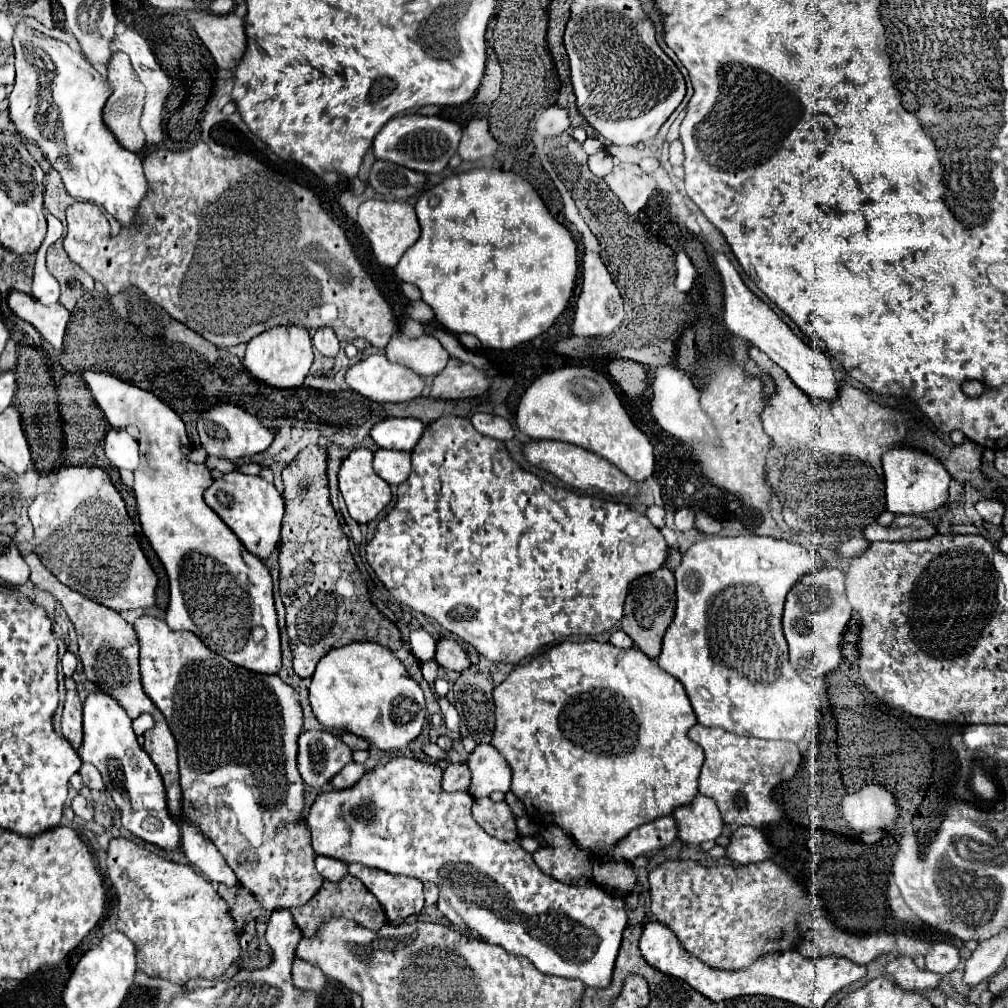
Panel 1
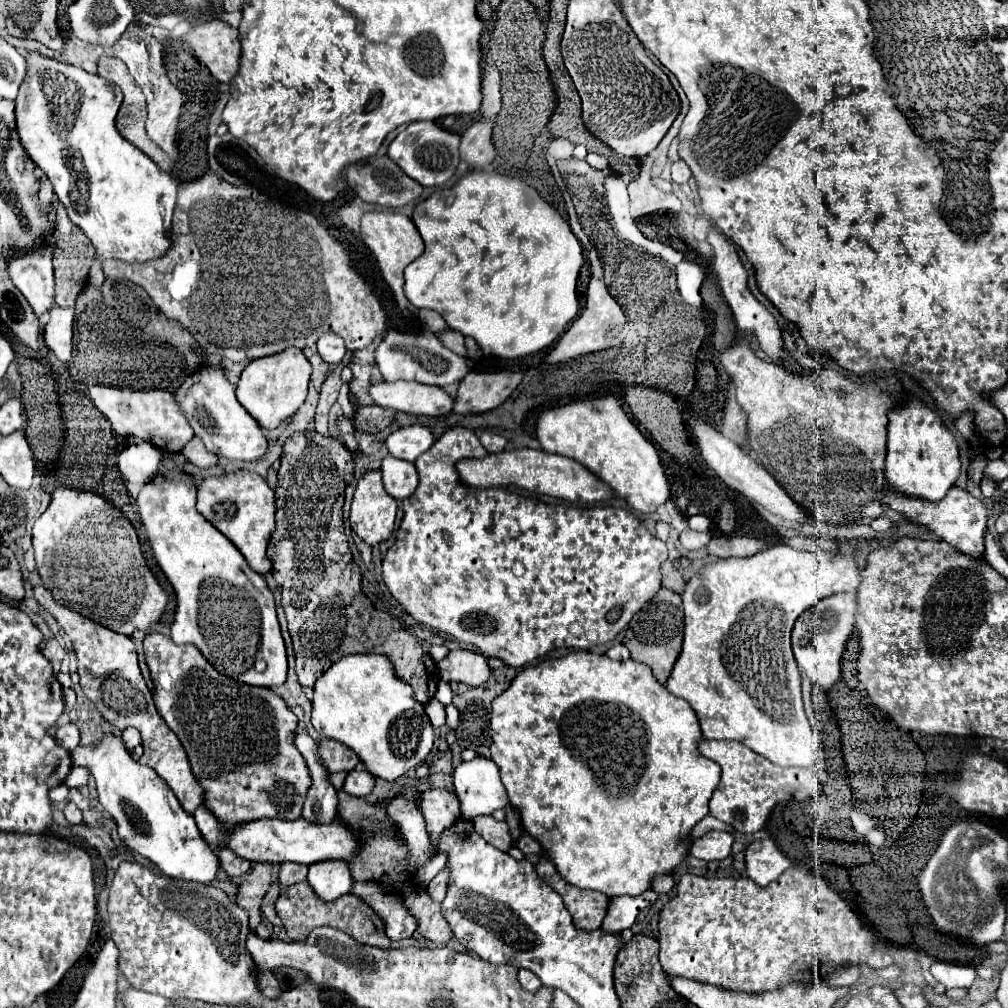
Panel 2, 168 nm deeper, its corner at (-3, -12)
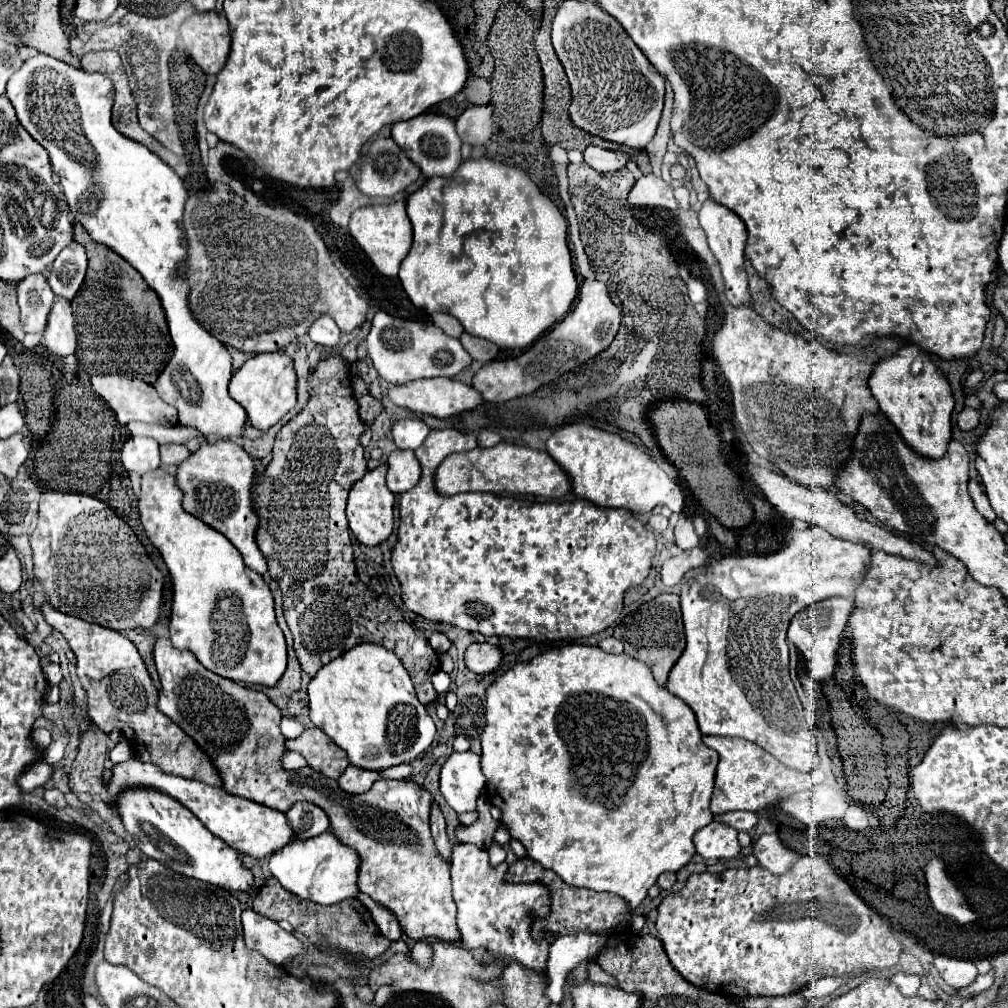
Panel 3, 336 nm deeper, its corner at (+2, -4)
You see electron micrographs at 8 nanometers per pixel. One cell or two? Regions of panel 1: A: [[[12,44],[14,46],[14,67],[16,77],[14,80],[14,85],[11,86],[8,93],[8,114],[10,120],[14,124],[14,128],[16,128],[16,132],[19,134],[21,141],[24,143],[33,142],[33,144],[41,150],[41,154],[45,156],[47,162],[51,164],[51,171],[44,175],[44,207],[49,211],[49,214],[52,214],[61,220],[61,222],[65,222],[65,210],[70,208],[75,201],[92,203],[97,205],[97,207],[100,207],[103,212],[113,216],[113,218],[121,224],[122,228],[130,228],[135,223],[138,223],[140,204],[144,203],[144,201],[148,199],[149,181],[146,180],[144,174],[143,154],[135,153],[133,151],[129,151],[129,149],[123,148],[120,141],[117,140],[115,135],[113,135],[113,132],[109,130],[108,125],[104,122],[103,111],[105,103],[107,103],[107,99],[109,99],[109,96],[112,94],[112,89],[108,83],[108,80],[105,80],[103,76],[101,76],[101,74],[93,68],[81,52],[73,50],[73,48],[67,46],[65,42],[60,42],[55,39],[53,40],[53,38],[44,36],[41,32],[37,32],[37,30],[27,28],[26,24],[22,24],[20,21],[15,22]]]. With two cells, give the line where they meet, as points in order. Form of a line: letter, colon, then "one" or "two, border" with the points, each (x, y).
A: two, border (51, 169), (58, 173), (65, 191), (76, 200)

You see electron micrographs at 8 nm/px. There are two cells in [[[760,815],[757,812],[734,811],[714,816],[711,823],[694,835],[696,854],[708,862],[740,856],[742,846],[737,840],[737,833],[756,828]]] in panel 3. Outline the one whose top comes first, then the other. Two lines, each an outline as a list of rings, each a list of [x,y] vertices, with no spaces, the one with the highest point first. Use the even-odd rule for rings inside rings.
[[[734,811],[714,816],[714,820],[718,821],[718,823],[729,824],[738,831],[748,831],[756,828],[760,815],[757,812]]]
[[[714,820],[695,833],[693,842],[696,854],[706,858],[708,862],[720,859],[733,859],[740,856],[741,844],[737,840],[738,830],[729,824]]]

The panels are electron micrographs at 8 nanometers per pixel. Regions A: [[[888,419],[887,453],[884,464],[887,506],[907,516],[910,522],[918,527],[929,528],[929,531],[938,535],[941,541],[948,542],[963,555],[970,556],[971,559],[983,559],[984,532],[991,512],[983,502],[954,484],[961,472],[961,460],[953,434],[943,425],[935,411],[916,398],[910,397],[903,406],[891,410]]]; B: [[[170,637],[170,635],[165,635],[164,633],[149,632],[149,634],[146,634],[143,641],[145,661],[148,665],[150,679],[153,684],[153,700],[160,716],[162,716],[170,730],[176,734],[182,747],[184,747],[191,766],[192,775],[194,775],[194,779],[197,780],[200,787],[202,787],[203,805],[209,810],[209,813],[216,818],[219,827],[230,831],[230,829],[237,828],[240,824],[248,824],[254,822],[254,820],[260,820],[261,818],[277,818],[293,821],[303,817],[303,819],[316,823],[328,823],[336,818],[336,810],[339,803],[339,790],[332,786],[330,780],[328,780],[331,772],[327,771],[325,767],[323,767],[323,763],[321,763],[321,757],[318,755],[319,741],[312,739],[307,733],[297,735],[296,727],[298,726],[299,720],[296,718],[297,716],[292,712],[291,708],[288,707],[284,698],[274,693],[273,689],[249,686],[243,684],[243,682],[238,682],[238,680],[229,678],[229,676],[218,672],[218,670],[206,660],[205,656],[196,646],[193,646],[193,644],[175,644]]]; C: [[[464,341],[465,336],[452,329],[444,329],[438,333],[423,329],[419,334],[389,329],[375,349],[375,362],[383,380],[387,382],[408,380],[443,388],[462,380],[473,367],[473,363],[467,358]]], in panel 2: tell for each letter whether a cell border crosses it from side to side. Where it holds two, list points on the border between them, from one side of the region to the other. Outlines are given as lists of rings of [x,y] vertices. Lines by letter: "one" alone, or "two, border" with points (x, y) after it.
A: two, border (954, 484), (938, 501), (927, 501), (896, 493), (886, 488)
B: two, border (297, 735), (294, 738), (294, 745), (303, 757), (310, 778), (301, 816)
C: two, border (436, 333), (435, 336), (443, 345), (455, 353), (466, 357)

